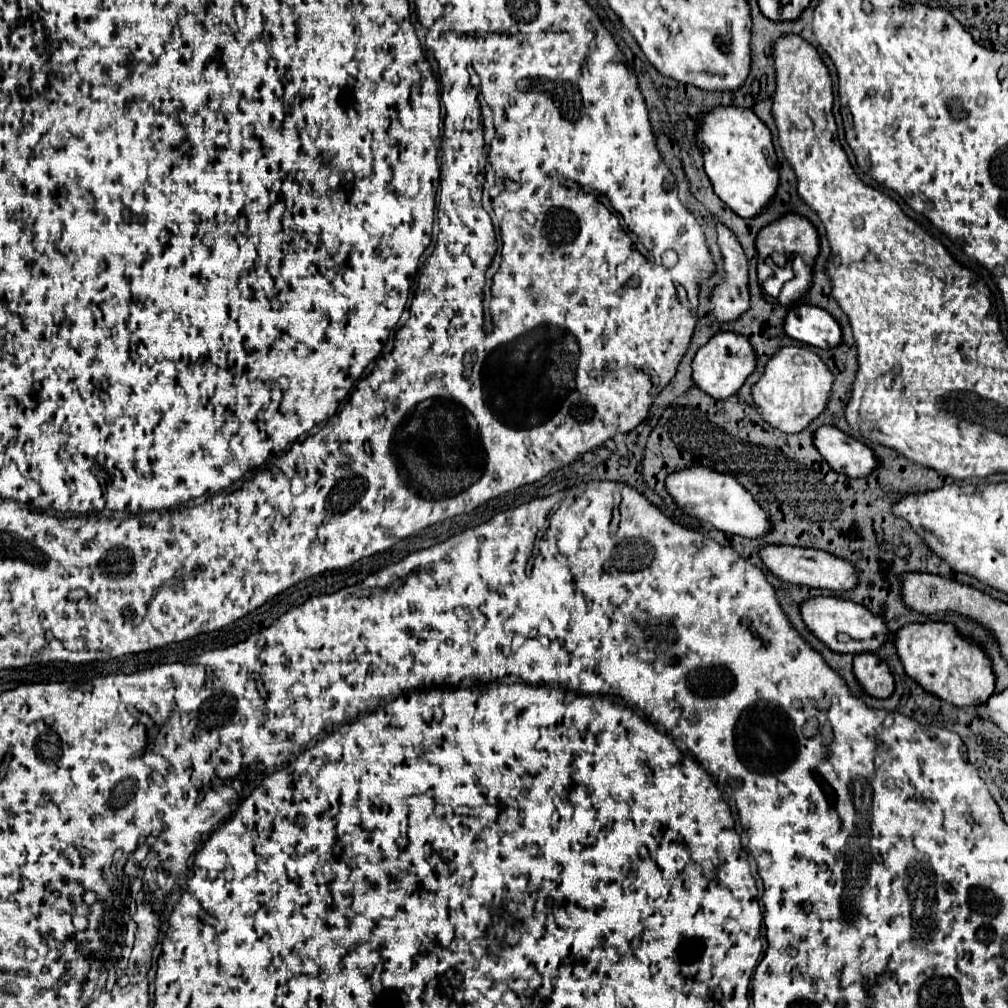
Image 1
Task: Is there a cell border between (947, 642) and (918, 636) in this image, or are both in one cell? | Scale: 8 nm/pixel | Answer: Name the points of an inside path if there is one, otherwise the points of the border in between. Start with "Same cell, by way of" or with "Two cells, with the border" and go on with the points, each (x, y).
Same cell, by way of (922, 633)

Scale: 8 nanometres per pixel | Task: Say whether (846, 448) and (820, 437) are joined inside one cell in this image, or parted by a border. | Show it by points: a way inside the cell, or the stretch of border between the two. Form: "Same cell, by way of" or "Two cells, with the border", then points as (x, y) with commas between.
Same cell, by way of (833, 450)

